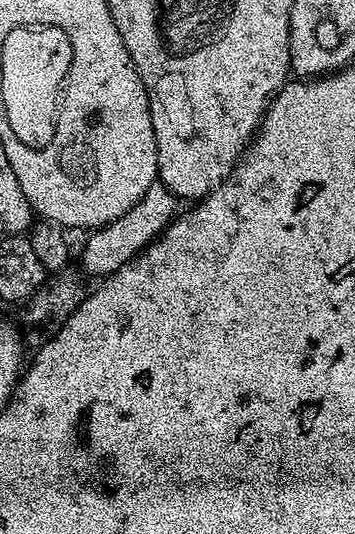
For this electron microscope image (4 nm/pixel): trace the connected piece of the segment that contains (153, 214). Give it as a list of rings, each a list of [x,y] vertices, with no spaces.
[[[156,181],[129,213],[88,234],[89,239],[85,243],[81,257],[84,267],[82,270],[88,276],[91,274],[106,277],[114,274],[121,265],[127,264],[133,256],[142,252],[148,244],[163,234],[164,229],[178,212],[177,206],[178,202],[172,192],[163,183]]]

